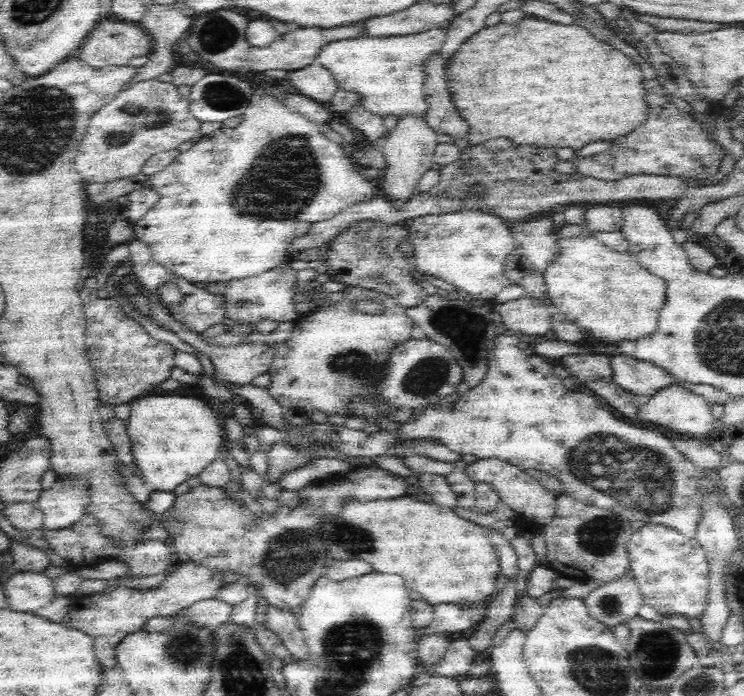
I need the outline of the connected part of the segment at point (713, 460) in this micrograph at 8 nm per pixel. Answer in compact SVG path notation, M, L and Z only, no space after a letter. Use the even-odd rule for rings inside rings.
M676 439L670 440L679 453L682 453L695 467L712 468L717 470L727 457L724 453L718 453L710 447L708 441L700 439Z

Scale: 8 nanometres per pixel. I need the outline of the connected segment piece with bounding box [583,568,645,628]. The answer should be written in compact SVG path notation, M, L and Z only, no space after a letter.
M629 568L618 580L592 590L583 601L590 616L608 628L636 618L640 607L645 605Z

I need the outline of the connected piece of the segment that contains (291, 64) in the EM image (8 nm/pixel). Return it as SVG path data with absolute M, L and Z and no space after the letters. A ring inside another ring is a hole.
M365 22L350 24L350 26L342 26L342 28L328 28L328 30L320 30L320 28L302 28L296 32L288 32L284 36L280 36L278 40L274 40L266 48L250 47L246 57L246 70L254 72L264 72L265 70L287 70L297 71L309 64L315 62L316 55L321 48L337 40L350 40L362 37L365 31Z

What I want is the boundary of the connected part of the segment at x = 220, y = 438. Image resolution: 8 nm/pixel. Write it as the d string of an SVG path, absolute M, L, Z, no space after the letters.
M150 395L142 396L134 399L129 403L130 414L129 419L126 421L127 433L129 436L129 441L131 442L134 462L136 464L137 472L142 478L144 484L150 484L155 491L162 492L174 492L174 488L182 482L186 482L190 476L198 476L208 464L210 464L218 455L222 455L226 440L224 440L223 426L220 425L219 420L214 416L214 412L210 407L203 403L200 399L196 397L180 396L180 395Z

